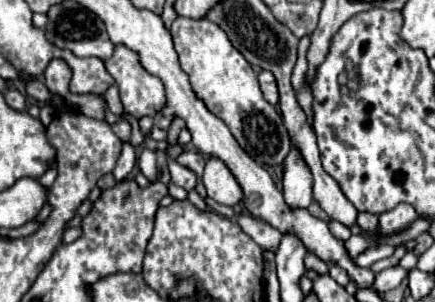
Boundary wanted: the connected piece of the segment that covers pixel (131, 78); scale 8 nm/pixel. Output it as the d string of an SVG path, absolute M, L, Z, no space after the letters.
M118 45L112 59L106 59L104 65L120 87L120 101L124 105L124 113L142 119L146 115L154 117L158 111L162 111L162 107L166 105L164 85L158 77L150 75L142 67L136 51Z

